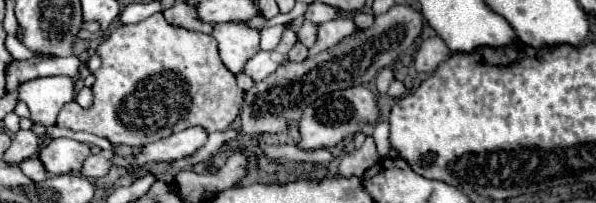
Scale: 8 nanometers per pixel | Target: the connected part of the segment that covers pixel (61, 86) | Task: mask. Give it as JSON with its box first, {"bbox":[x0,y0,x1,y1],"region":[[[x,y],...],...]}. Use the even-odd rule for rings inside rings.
{"bbox":[21,76,75,126],"region":[[[69,76],[35,78],[21,84],[21,102],[29,106],[35,124],[53,126],[63,104],[75,98],[75,80]]]}

